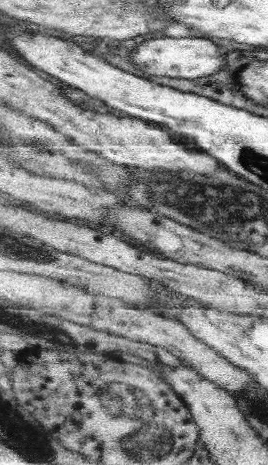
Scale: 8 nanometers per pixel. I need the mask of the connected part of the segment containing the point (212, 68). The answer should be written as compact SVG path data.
M160 37L140 44L132 51L132 63L139 70L151 75L163 77L184 77L184 79L200 79L207 75L220 73L228 67L226 52L222 46L210 37Z

